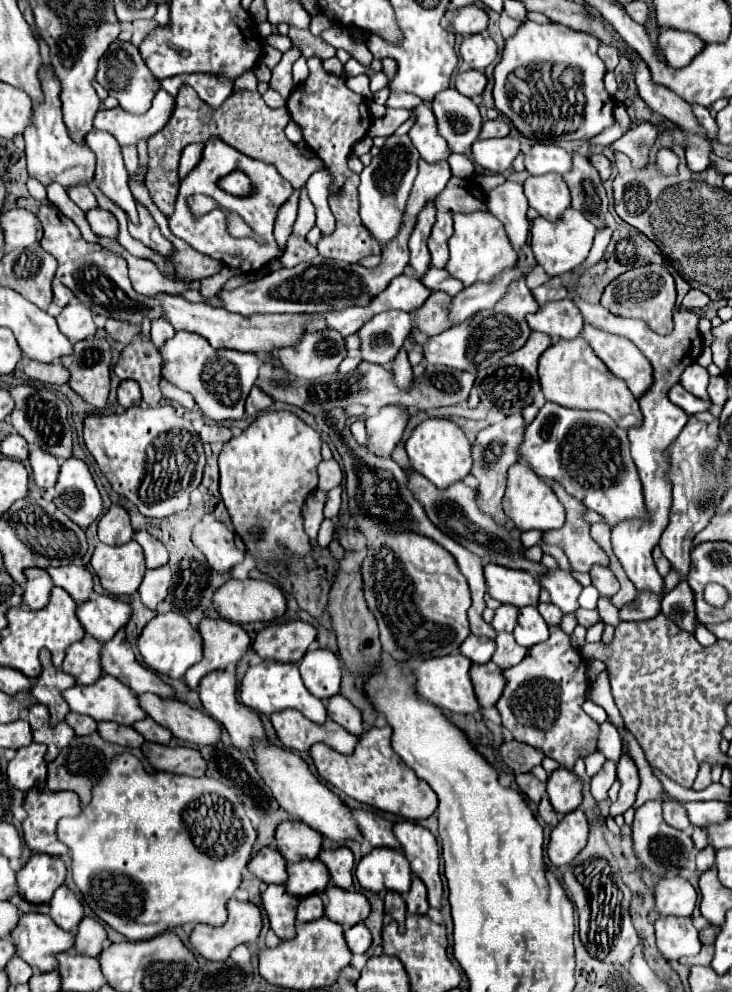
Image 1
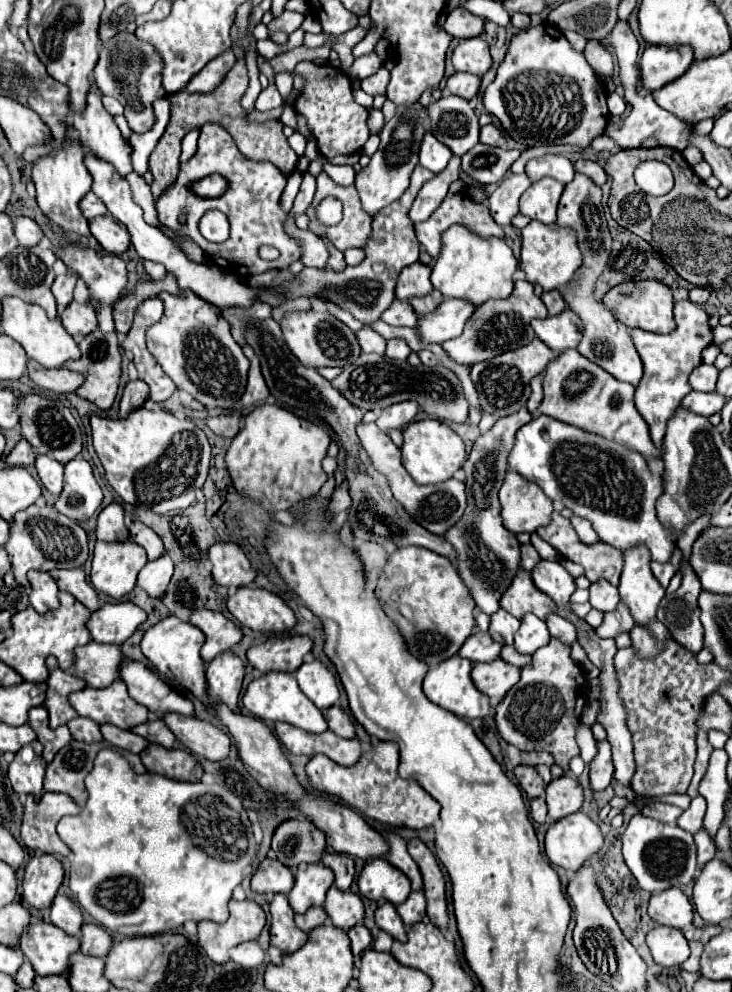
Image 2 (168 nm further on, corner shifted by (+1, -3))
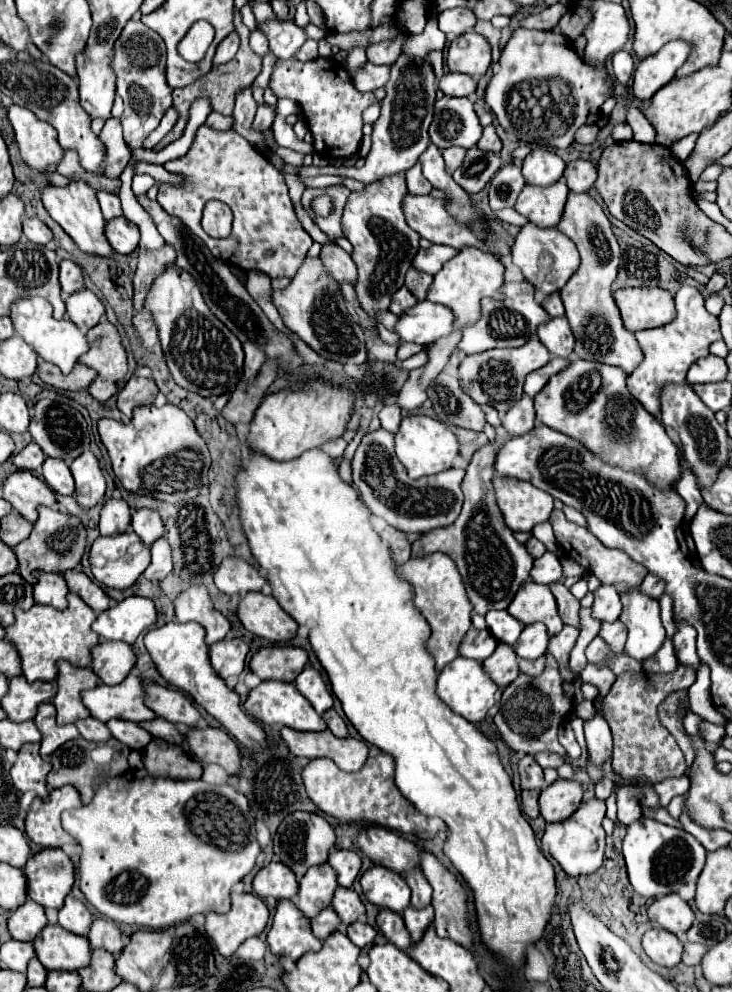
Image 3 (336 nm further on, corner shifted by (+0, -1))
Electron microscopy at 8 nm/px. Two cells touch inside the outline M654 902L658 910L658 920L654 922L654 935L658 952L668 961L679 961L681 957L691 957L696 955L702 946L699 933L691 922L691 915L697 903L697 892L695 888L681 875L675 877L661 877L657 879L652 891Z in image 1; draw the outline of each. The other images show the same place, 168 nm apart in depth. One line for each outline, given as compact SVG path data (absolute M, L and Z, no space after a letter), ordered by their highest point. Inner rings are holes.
M681 875L657 879L652 892L660 917L691 917L698 900L695 888Z
M658 917L654 922L658 952L668 961L696 955L702 946L699 933L690 917Z

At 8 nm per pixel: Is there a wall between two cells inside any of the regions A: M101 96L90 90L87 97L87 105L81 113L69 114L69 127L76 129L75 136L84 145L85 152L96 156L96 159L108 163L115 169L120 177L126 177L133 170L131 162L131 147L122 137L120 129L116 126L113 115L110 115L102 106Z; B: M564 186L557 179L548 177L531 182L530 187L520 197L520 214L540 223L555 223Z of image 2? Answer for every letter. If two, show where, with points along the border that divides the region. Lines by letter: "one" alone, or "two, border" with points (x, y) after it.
A: one
B: one

